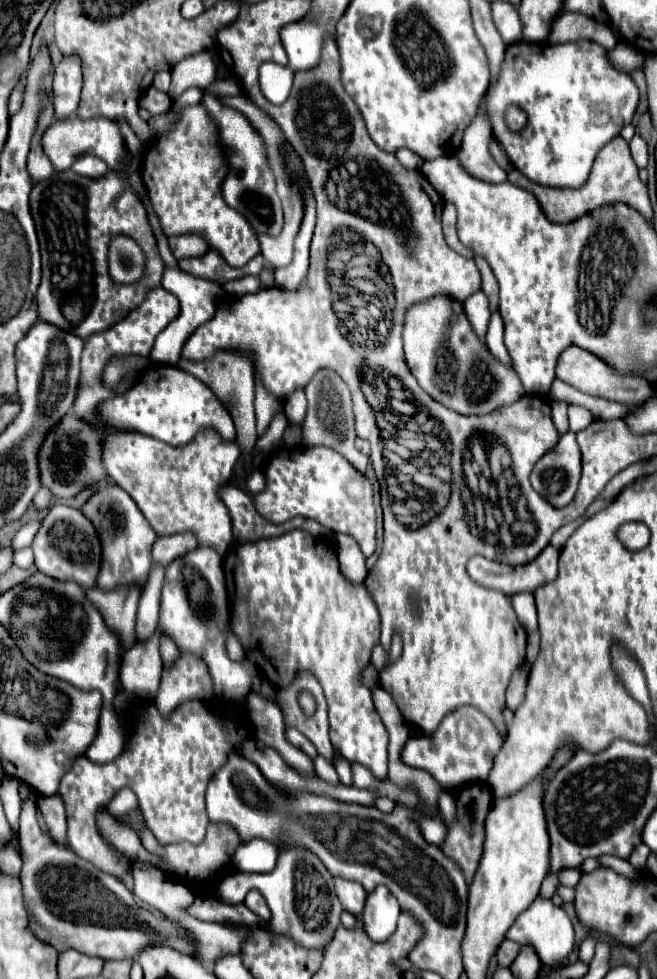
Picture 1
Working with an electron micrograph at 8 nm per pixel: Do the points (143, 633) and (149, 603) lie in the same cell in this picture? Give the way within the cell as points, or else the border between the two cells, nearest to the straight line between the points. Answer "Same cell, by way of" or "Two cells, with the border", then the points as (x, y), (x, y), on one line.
Same cell, by way of (149, 619)

